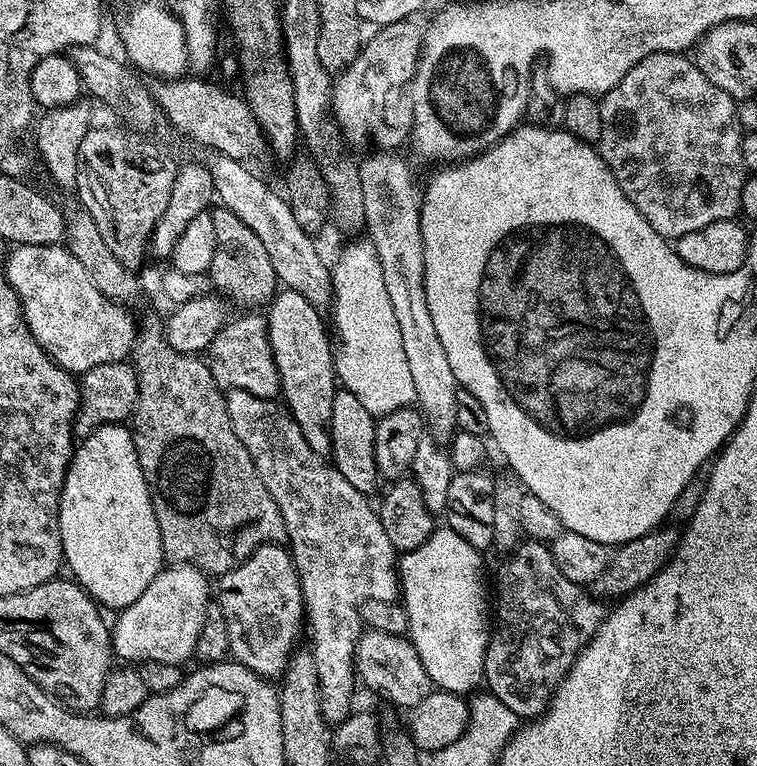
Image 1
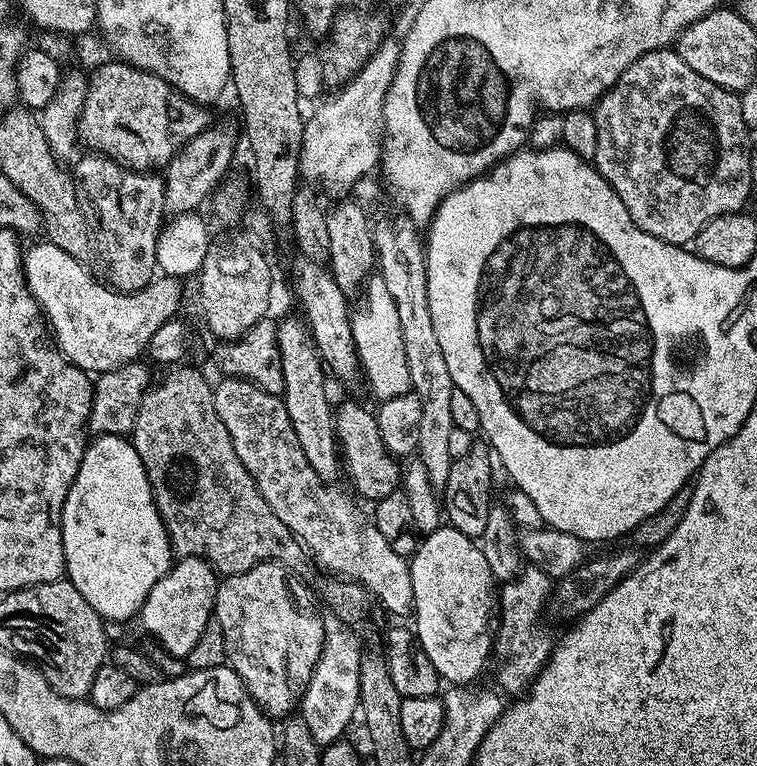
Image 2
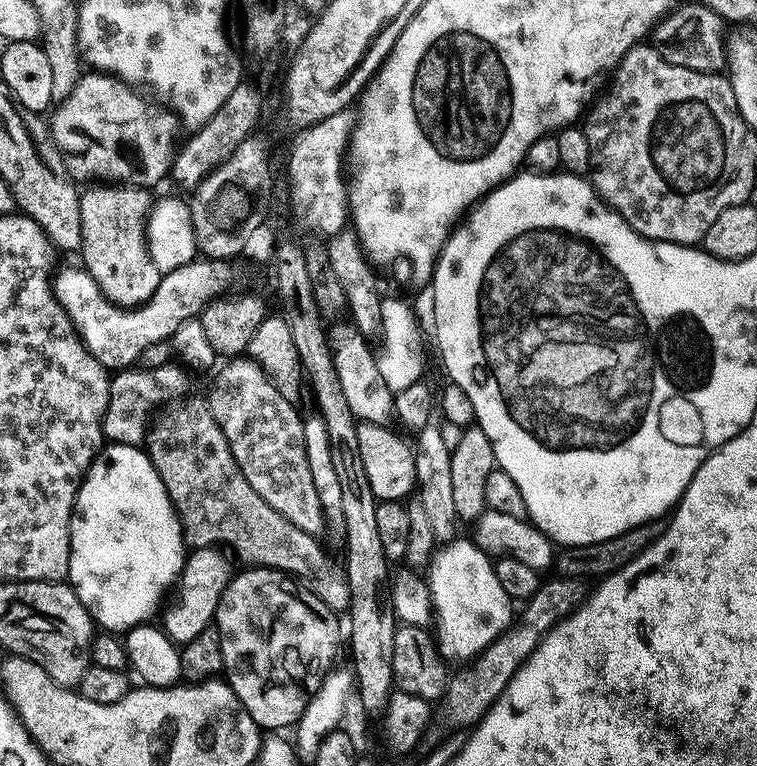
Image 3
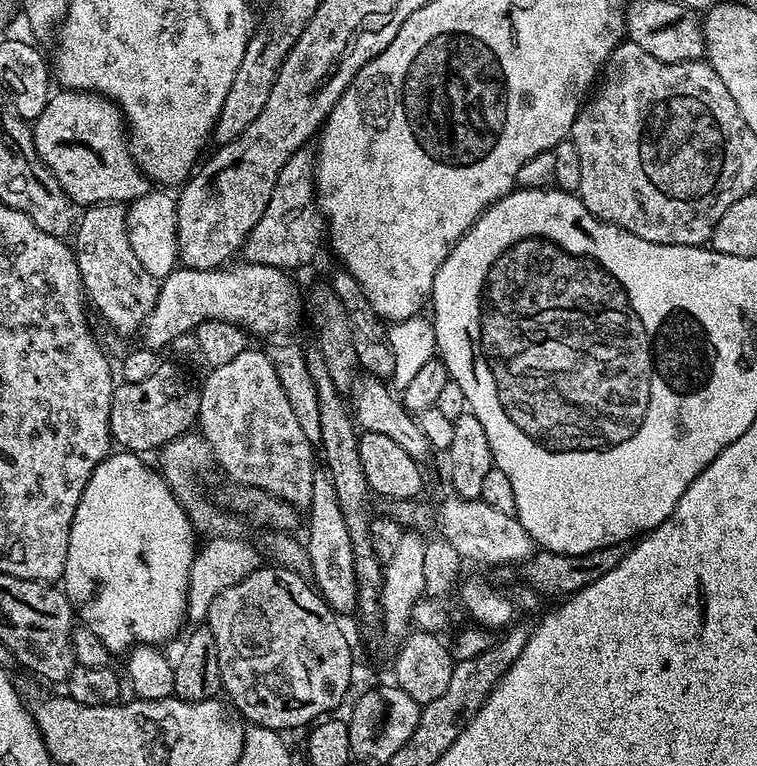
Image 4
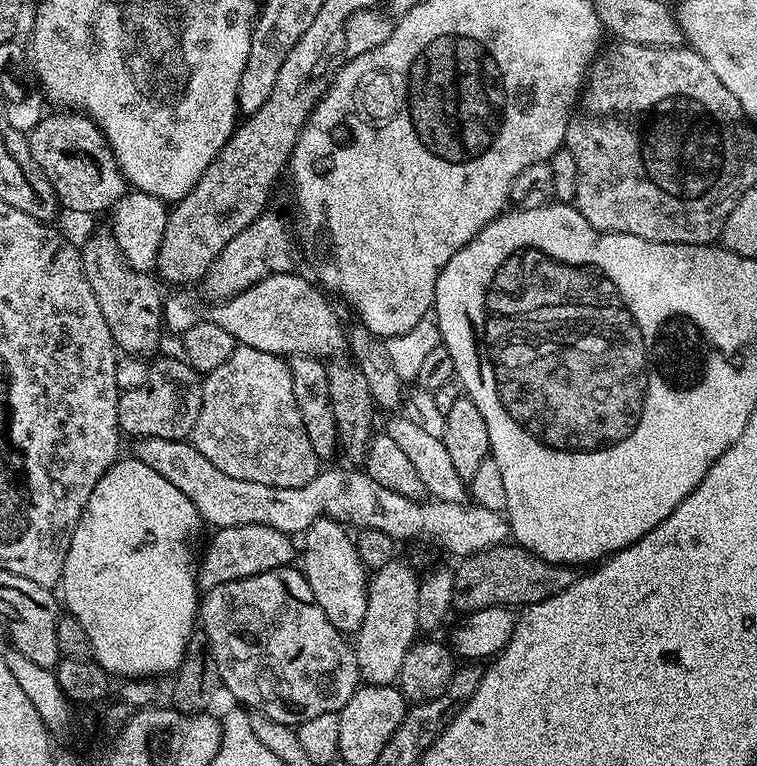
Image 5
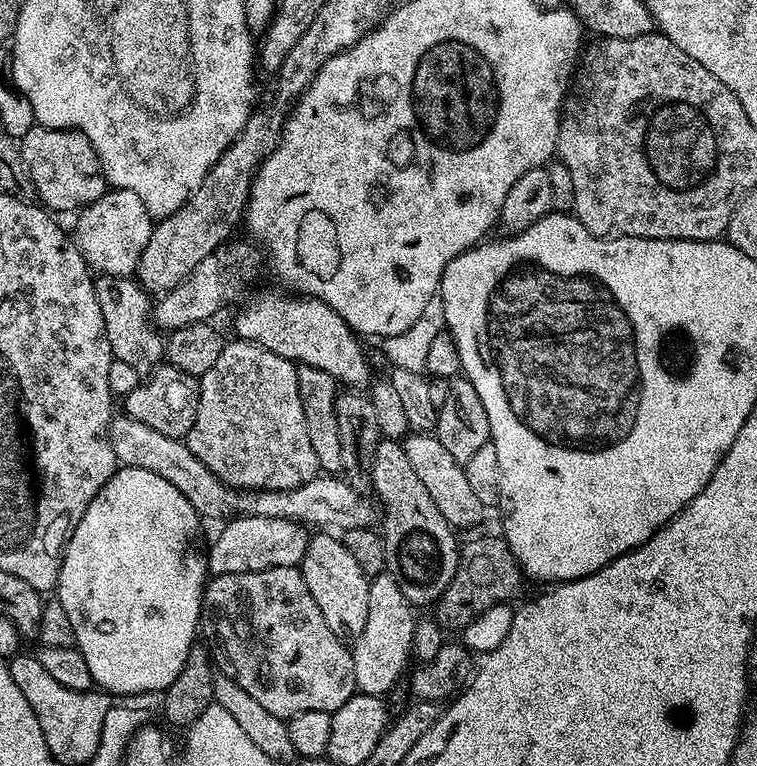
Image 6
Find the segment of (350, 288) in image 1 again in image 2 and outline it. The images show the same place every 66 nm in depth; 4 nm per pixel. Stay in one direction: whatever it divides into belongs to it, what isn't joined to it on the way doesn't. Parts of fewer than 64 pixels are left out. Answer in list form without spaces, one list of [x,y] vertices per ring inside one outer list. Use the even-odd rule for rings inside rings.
[[[378,274],[369,275],[362,291],[364,297],[351,313],[354,346],[360,359],[363,379],[368,379],[368,388],[377,396],[377,401],[383,402],[406,394],[412,387],[406,350],[403,349],[402,327],[394,298]]]

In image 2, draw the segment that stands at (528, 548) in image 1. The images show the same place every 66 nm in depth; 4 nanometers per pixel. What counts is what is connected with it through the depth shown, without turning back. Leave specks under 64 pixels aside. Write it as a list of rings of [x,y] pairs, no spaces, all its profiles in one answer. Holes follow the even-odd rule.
[[[524,566],[517,576],[505,583],[498,592],[498,627],[494,632],[494,662],[496,680],[501,693],[516,698],[527,693],[537,674],[544,669],[554,647],[540,615],[545,615],[554,591],[553,577],[535,566]]]

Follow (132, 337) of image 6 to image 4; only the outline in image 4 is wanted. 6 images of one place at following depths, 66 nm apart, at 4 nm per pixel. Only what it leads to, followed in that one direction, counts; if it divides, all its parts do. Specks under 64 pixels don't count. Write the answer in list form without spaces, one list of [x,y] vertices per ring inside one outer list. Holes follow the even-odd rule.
[[[94,204],[81,212],[74,228],[74,251],[87,299],[116,331],[139,333],[154,310],[154,302],[158,302],[160,281],[138,262],[134,246],[130,246],[125,205]]]

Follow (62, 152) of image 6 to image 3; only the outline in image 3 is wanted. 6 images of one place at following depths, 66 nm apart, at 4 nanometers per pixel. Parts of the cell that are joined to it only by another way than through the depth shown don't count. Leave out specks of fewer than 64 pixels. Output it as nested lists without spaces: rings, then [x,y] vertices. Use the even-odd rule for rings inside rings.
[[[88,70],[81,75],[67,98],[51,109],[52,141],[59,152],[64,153],[64,165],[77,181],[107,178],[112,182],[152,190],[155,184],[163,182],[164,176],[166,180],[177,147],[176,114],[164,106],[155,112],[153,101],[136,92],[139,91],[133,85],[116,76]]]

